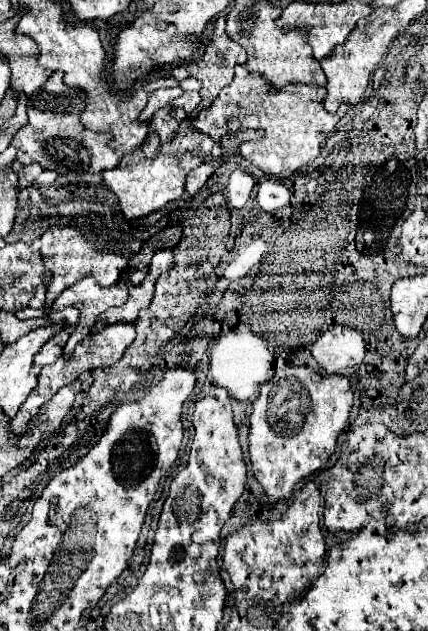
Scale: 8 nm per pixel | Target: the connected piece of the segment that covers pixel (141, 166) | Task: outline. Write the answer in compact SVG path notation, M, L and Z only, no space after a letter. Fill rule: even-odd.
M137 147L121 159L119 167L105 171L103 177L105 177L105 185L117 195L123 217L137 219L137 217L147 217L147 215L159 211L161 207L165 207L167 203L179 199L185 193L187 171L201 165L203 159L205 159L205 153L201 149L187 151L181 155L157 151L155 157L145 157L141 147Z

